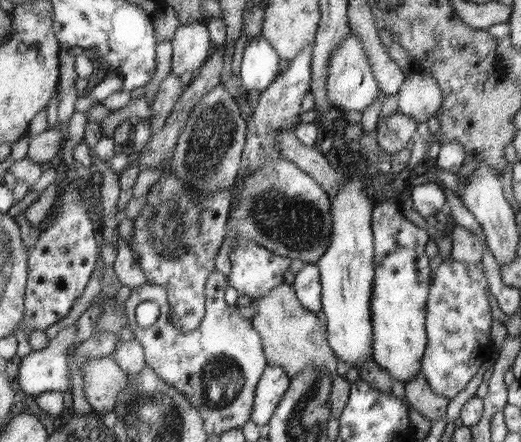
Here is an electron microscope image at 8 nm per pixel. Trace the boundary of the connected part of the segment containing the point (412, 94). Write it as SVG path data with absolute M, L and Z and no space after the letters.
M412 72L405 77L397 94L398 112L419 123L436 117L443 101L438 81L424 72Z

